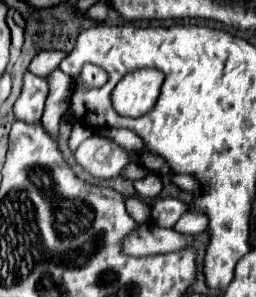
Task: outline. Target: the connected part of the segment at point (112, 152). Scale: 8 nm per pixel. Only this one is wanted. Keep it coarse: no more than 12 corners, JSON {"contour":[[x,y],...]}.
{"contour":[[102,136],[86,138],[76,162],[114,178],[132,158]]}

